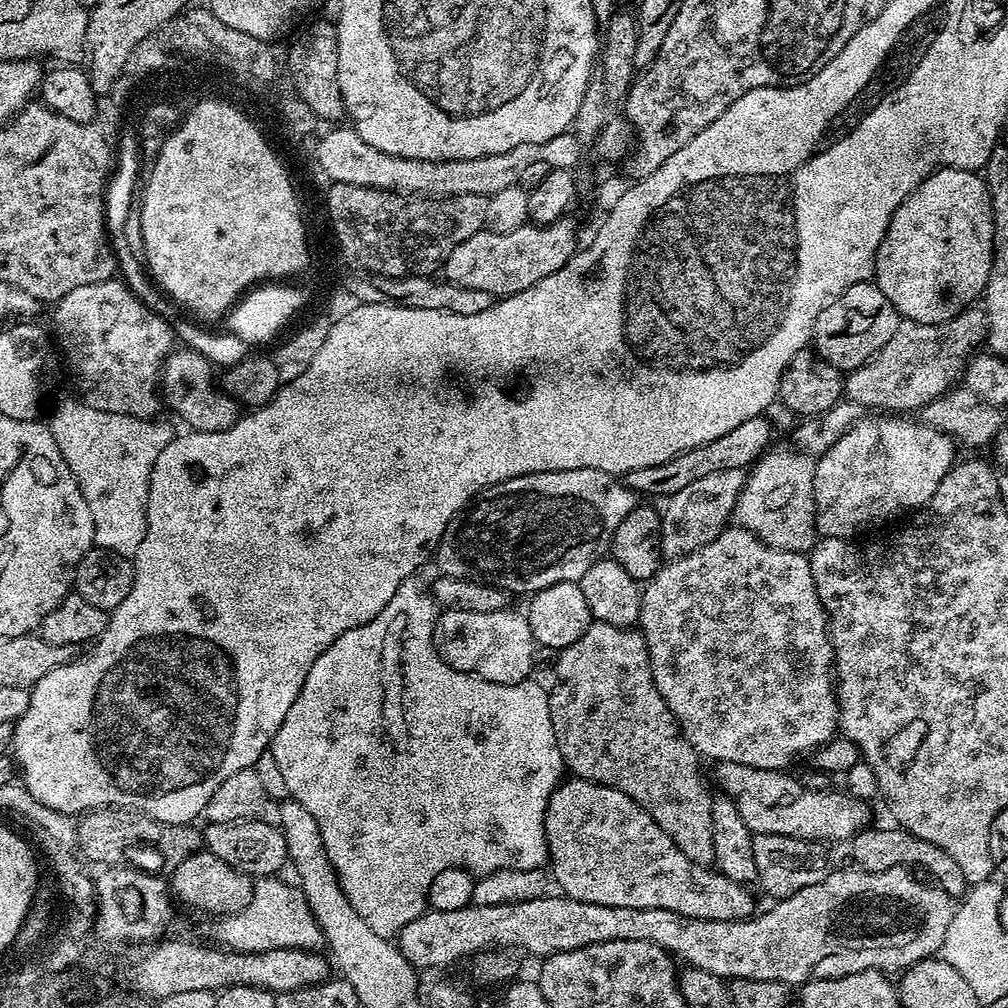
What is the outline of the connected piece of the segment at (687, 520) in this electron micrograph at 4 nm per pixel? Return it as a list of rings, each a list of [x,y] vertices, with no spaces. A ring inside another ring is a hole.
[[[743,468],[734,470],[718,470],[718,474],[706,474],[702,478],[697,478],[695,482],[690,482],[690,486],[685,486],[683,490],[678,490],[667,501],[668,504],[662,508],[660,517],[660,555],[664,558],[675,558],[685,556],[718,538],[718,534],[729,527],[736,511],[736,495],[739,494],[743,485],[746,472]]]

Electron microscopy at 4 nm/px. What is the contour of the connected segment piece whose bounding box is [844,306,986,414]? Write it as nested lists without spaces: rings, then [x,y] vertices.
[[[969,306],[941,324],[923,324],[913,320],[901,319],[898,330],[894,330],[890,342],[878,350],[862,366],[853,368],[844,376],[844,396],[853,404],[864,410],[883,410],[888,414],[912,414],[912,411],[923,410],[931,400],[938,399],[949,391],[952,378],[959,377],[966,361],[985,343],[986,321],[979,307]]]

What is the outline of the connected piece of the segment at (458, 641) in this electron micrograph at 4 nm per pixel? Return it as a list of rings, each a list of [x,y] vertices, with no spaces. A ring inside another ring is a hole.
[[[444,610],[436,617],[436,629],[432,635],[432,643],[436,645],[436,653],[454,670],[468,672],[472,676],[481,676],[484,680],[499,684],[517,684],[529,679],[532,673],[532,659],[538,653],[536,639],[528,625],[528,617],[523,611],[512,612],[475,612],[474,610]]]

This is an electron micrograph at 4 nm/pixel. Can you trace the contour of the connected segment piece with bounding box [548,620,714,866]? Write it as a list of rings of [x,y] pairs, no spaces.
[[[598,620],[589,624],[578,642],[559,649],[557,656],[560,657],[556,660],[556,685],[551,685],[548,705],[550,722],[554,722],[554,738],[565,769],[581,780],[593,780],[595,784],[622,790],[622,794],[634,798],[634,802],[666,830],[674,846],[678,846],[690,862],[711,865],[714,861],[714,796],[704,789],[696,749],[684,737],[670,706],[666,706],[660,696],[652,677],[643,631],[632,626],[619,628]]]

